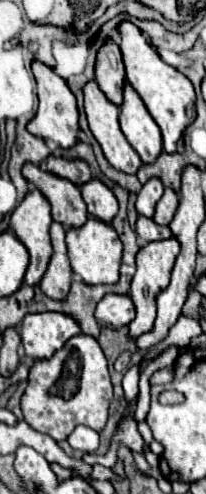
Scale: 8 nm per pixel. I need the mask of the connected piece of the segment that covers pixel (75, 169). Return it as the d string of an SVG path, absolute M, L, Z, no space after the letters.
M49 155L45 169L53 171L55 175L61 175L77 185L91 179L91 169L83 159L65 159L65 157L57 157L57 155Z

